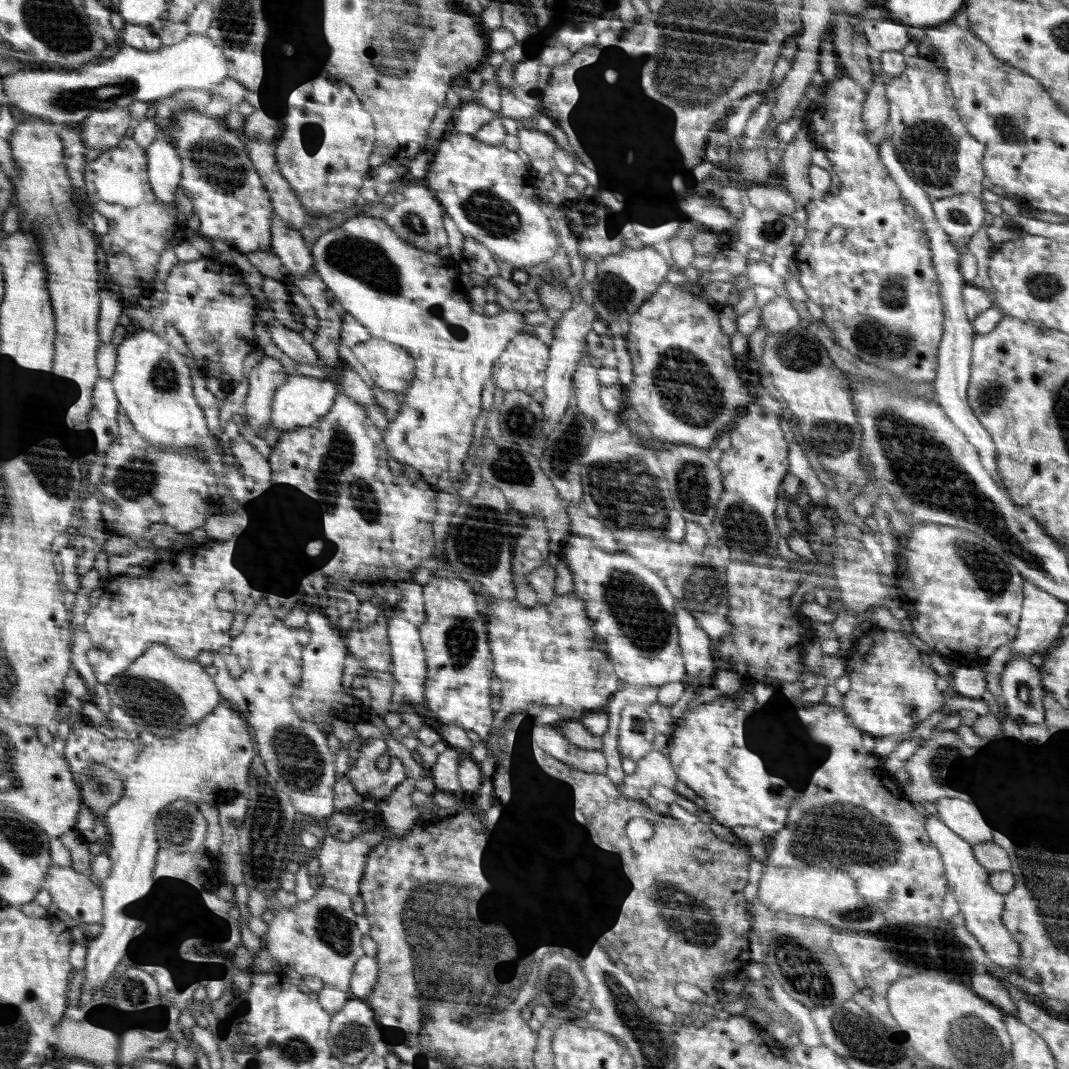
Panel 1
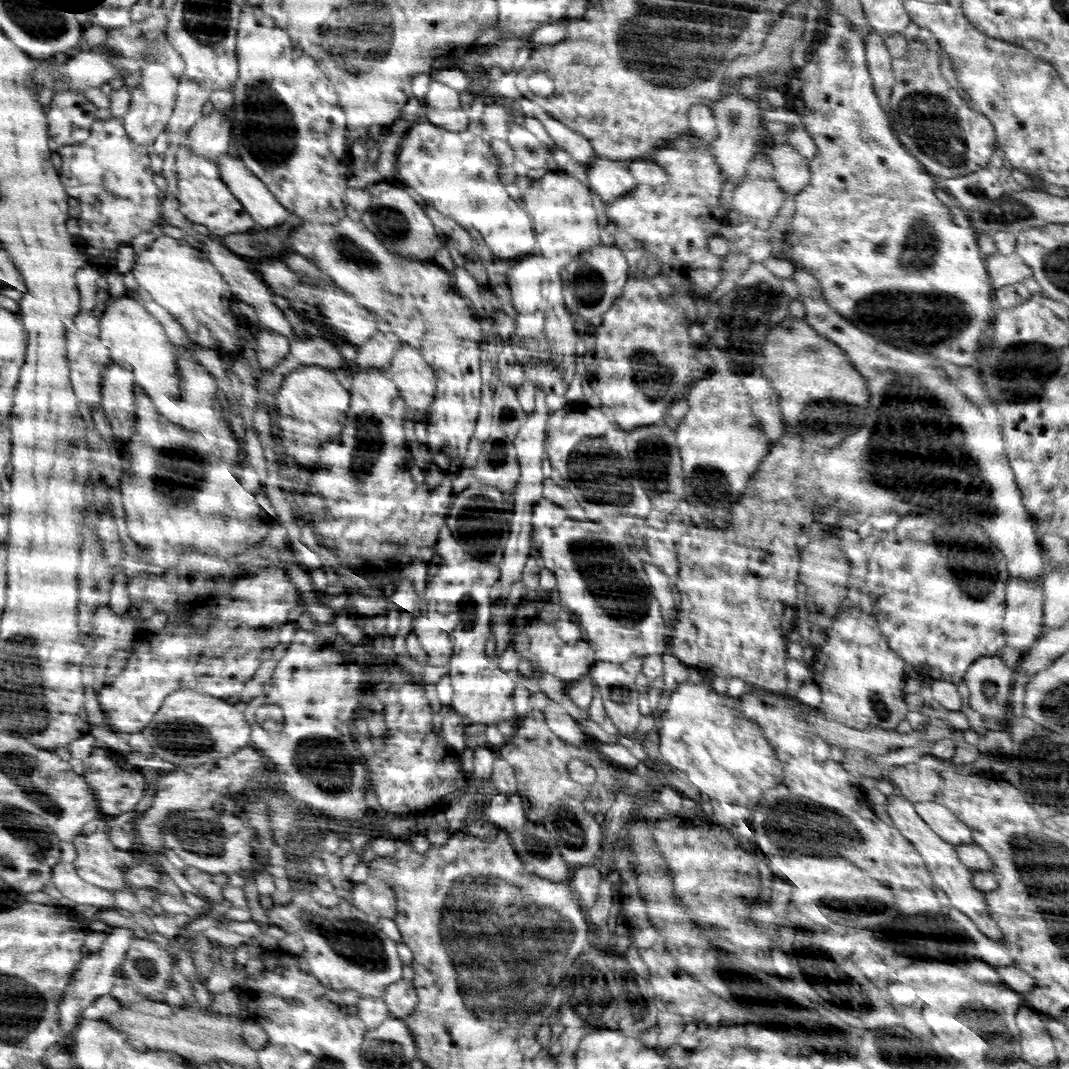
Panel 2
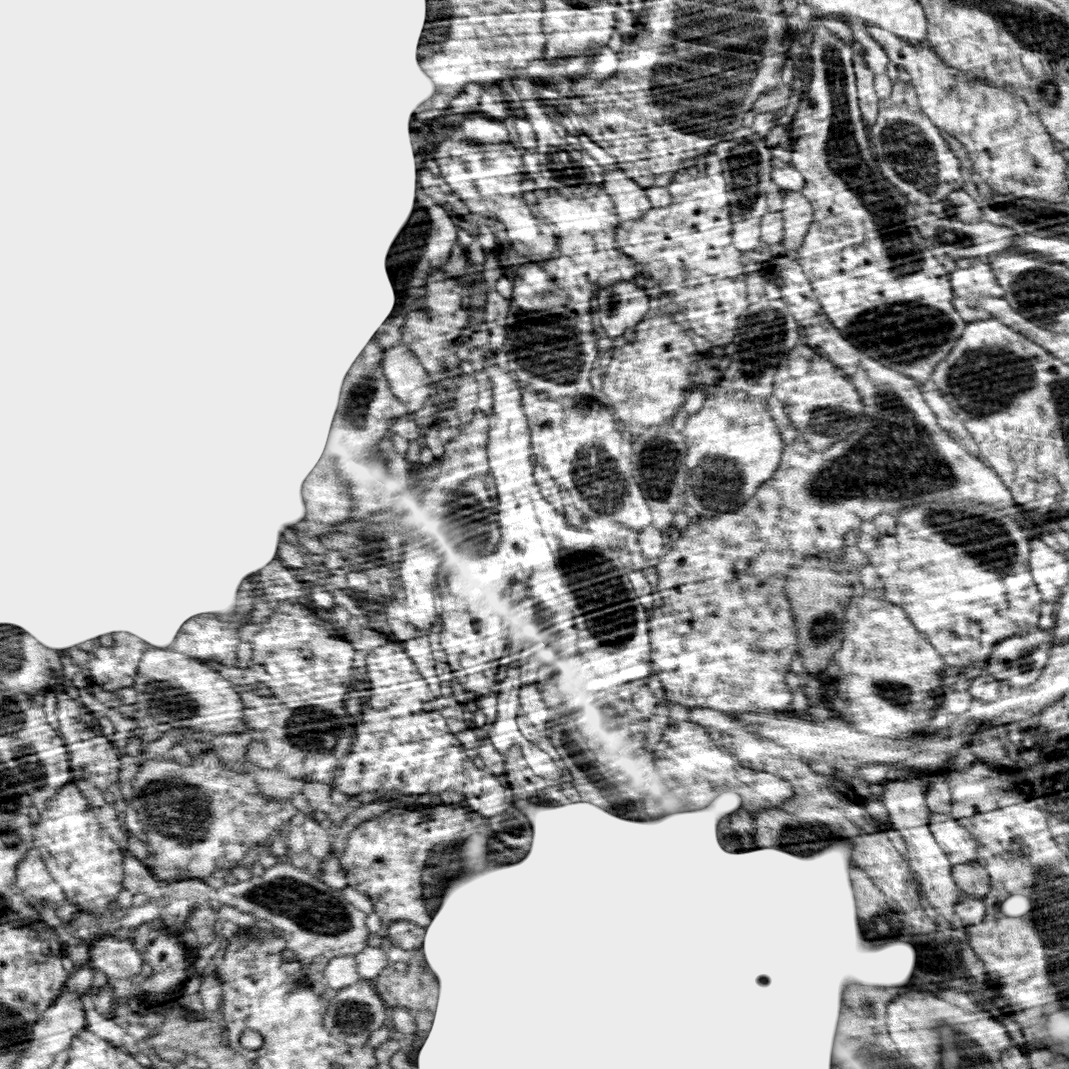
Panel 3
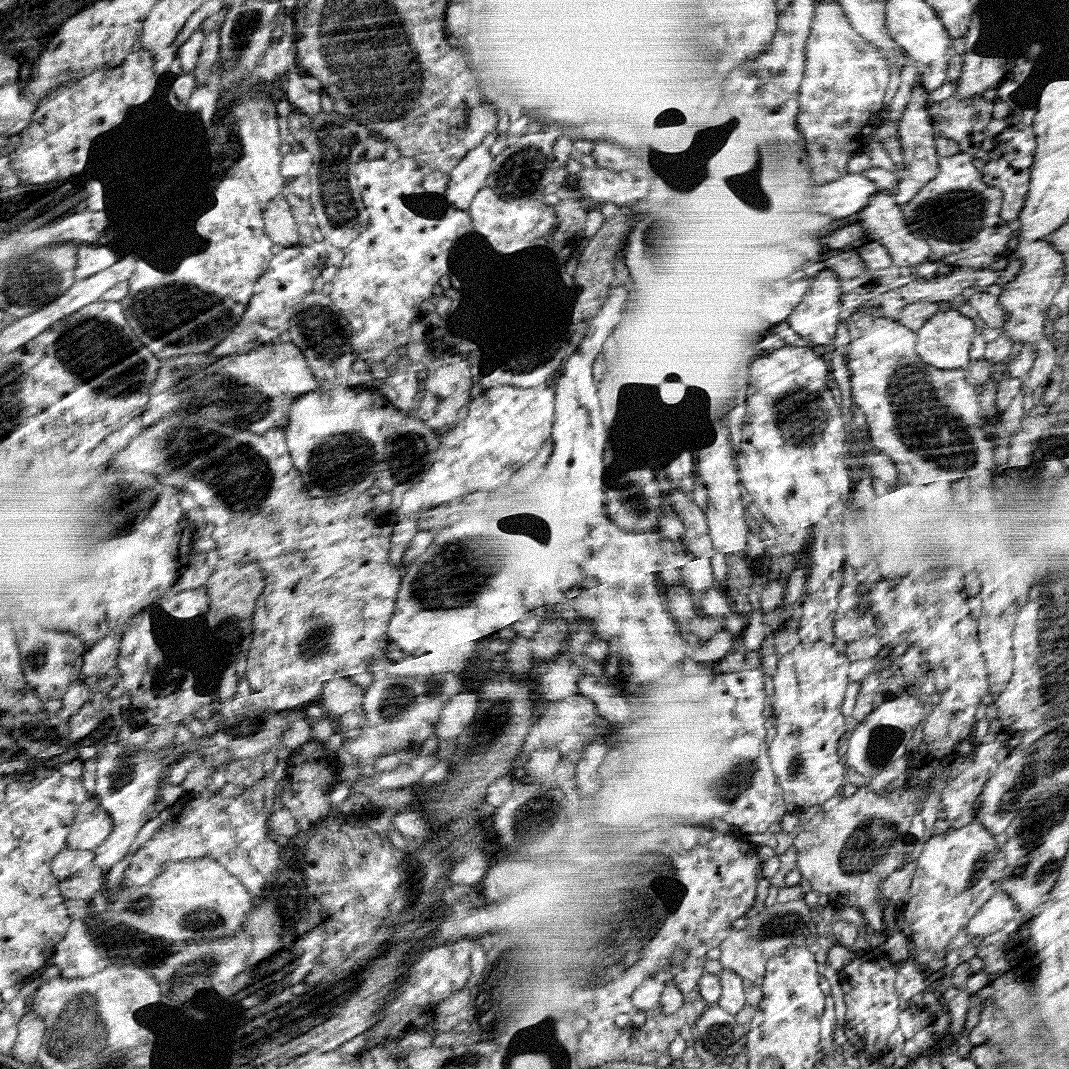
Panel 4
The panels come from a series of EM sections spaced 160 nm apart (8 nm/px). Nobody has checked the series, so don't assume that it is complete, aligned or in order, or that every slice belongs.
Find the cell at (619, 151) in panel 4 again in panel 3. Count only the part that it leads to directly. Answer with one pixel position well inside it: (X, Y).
(478, 129)

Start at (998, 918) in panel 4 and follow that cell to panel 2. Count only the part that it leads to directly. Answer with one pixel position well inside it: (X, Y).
(67, 881)

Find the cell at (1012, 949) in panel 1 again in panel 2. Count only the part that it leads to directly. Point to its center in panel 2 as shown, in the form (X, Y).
(950, 875)

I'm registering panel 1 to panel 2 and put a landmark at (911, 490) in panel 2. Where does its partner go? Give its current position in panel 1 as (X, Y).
(907, 499)

